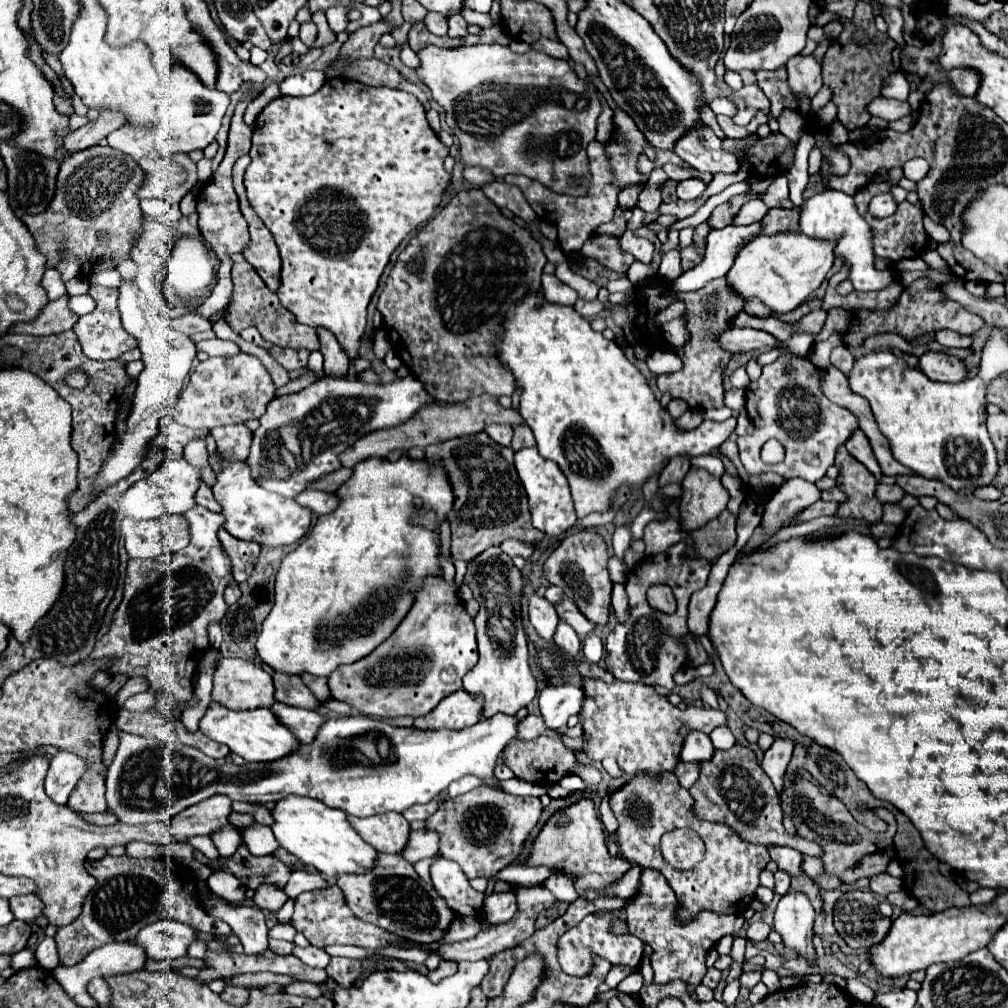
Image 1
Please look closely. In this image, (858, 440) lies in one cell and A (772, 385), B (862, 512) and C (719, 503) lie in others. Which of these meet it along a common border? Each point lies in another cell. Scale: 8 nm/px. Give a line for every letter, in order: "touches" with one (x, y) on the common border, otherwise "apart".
A: touches (850, 436)
B: touches (860, 462)
C: apart

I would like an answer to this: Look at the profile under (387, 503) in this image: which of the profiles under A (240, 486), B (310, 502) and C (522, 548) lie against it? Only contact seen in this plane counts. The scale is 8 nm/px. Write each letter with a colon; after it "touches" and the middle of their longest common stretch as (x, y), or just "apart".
A: touches (302, 538)
B: touches (334, 508)
C: apart

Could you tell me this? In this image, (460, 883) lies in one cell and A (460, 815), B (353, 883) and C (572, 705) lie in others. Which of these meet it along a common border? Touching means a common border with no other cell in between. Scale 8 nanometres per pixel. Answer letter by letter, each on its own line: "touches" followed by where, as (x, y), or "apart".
A: touches (456, 863)
B: touches (443, 899)
C: apart

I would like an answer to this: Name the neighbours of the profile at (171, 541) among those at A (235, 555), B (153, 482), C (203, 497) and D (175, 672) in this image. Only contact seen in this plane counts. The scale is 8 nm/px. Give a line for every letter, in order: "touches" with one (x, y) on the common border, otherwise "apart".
A: apart
B: touches (170, 513)
C: apart
D: touches (189, 537)

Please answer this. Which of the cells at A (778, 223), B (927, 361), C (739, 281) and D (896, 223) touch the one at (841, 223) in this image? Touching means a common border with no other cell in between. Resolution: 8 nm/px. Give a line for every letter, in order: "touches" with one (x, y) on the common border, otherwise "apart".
A: touches (799, 219)
B: apart
C: touches (820, 240)
D: touches (871, 235)

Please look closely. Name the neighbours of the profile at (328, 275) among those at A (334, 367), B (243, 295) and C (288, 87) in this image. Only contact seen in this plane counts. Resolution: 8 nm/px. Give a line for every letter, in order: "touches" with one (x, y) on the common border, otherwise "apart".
A: touches (336, 339)
B: touches (292, 312)
C: touches (305, 95)

